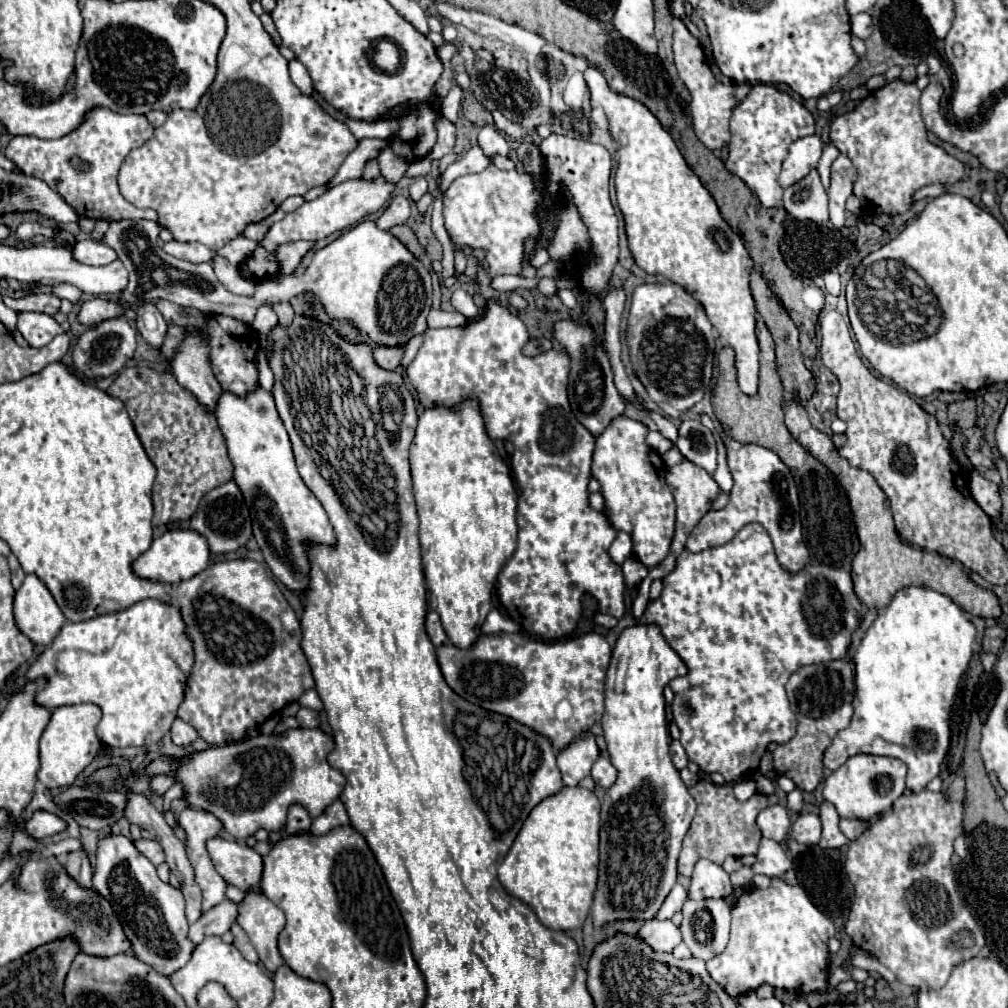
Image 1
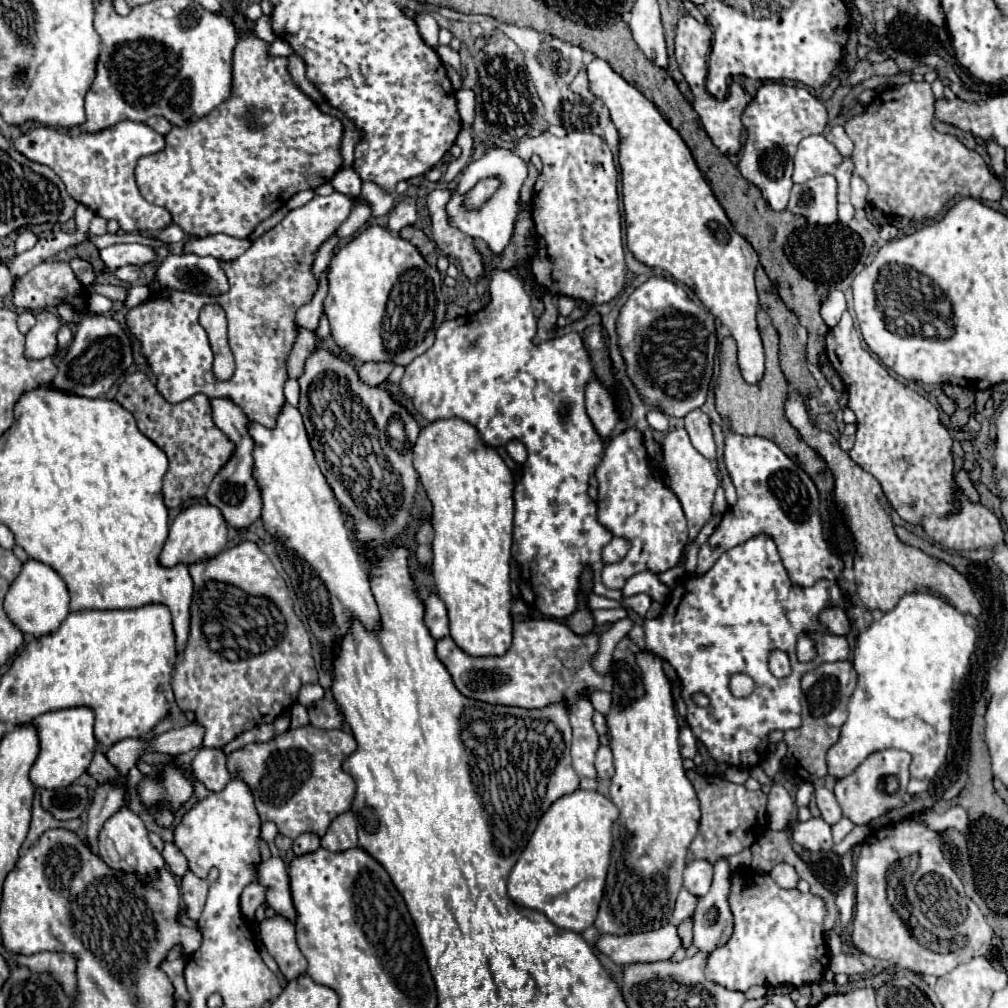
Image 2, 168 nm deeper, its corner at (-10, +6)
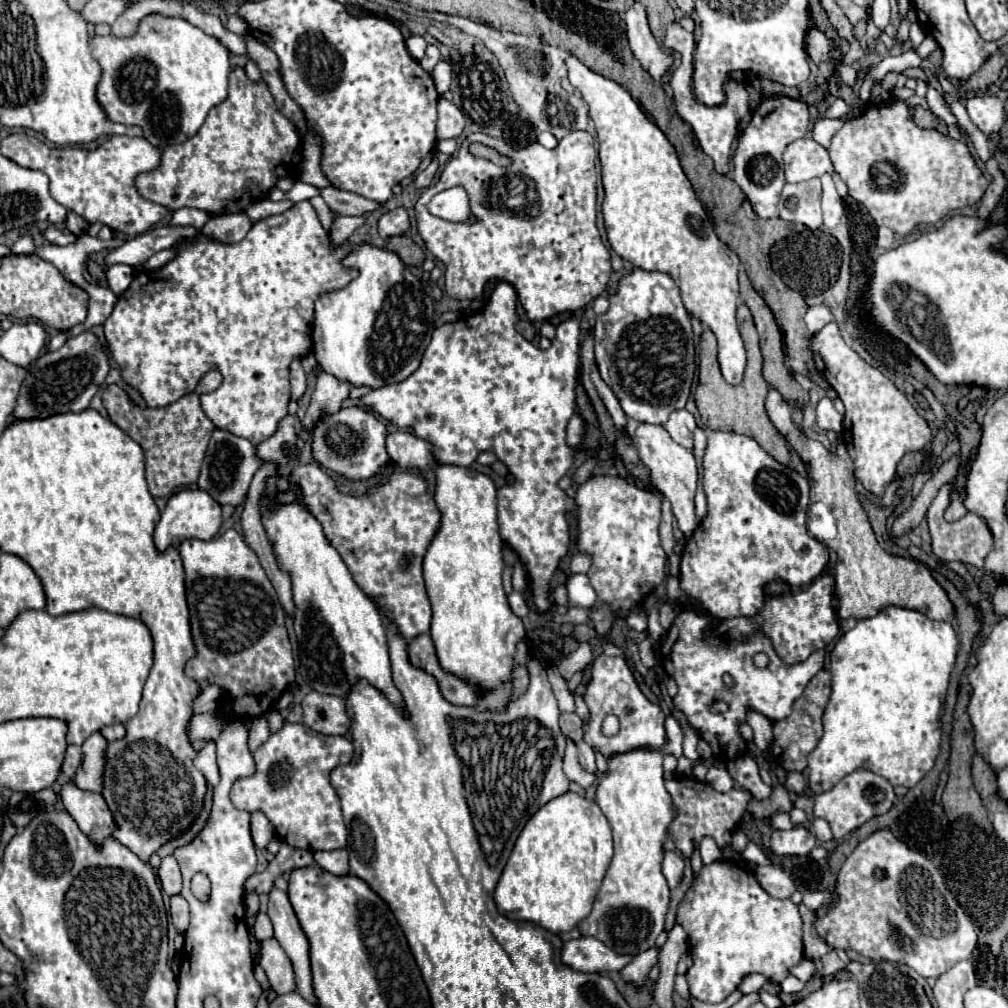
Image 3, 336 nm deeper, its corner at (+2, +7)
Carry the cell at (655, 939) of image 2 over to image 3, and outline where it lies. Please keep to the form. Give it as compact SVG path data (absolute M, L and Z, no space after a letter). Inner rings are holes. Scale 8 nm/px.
M579 937L563 943L561 961L575 971L605 973L621 971L631 961L631 957L619 957L595 937Z

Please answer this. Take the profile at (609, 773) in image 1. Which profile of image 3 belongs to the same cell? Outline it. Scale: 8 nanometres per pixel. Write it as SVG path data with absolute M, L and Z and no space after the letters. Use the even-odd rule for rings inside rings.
M585 741L577 743L577 759L579 759L579 763L581 763L581 767L585 771L591 771L591 773L597 771L597 767L595 767L595 753Z

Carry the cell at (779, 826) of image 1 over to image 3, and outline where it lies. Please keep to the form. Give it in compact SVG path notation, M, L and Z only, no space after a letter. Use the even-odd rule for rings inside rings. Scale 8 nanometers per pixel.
M741 755L733 761L729 761L727 771L731 773L731 777L743 787L749 789L749 793L755 799L767 799L771 795L771 787L767 787L761 777L759 777L759 767L757 763L749 757L749 755Z

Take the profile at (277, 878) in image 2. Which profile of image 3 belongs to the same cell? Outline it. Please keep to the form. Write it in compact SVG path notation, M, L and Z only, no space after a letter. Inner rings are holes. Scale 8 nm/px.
M275 887L269 893L267 915L275 927L275 939L285 949L287 957L293 963L293 971L297 979L297 993L309 1003L317 1005L317 997L313 993L311 961L309 961L309 939L299 925L299 919L289 903L289 897Z

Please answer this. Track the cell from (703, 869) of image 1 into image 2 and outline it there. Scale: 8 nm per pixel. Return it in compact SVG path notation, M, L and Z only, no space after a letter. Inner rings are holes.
M693 860L687 864L683 886L689 892L697 896L705 896L711 888L711 882L713 882L713 864L709 860Z

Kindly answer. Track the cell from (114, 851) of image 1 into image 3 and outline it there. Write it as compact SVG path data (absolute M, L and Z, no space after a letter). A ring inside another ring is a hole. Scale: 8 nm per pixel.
M69 781L61 787L59 799L63 801L67 813L77 821L79 829L83 829L95 843L101 843L103 837L111 837L115 821L111 821L111 813L107 813L107 803L99 793L83 791L73 781Z

